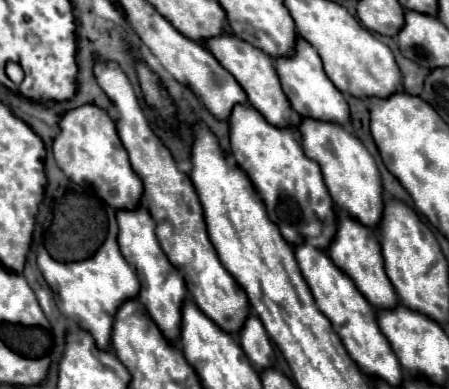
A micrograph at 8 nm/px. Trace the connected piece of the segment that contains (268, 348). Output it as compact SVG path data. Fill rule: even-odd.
M250 314L242 332L240 332L240 346L244 348L246 356L250 358L250 362L260 368L258 372L262 372L262 368L270 368L272 366L272 340L268 338L262 322Z

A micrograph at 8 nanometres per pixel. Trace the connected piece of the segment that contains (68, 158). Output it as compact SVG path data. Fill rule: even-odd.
M86 104L66 112L60 120L60 134L56 136L52 150L58 168L70 180L76 184L90 184L114 210L134 210L140 206L142 180L138 180L136 172L130 168L126 148L122 148L116 124L106 110Z

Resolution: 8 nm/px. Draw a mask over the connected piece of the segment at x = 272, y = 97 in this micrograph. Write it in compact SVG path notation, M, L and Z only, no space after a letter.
M222 34L216 38L210 38L204 42L204 46L216 56L216 60L238 80L238 84L246 90L248 100L254 108L258 108L258 112L262 112L262 116L278 126L278 128L286 128L292 124L292 108L290 104L286 104L286 94L282 92L282 86L278 84L278 76L274 76L274 60L270 56L266 56L262 50L254 48L252 44L240 40L234 34Z

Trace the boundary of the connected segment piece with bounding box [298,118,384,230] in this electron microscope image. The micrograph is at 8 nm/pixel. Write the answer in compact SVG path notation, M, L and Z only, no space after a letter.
M304 118L302 124L298 126L298 132L306 156L310 156L322 168L326 188L336 208L342 210L342 214L354 218L356 222L376 230L378 220L382 220L384 190L382 190L378 166L370 156L370 152L364 148L364 144L356 136L352 136L344 126L332 122L320 122L312 118Z

